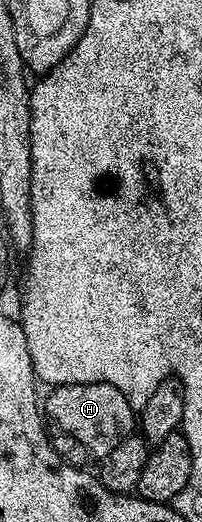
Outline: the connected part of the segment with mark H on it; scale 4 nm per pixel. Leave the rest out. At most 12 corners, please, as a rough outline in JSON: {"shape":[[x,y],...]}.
{"shape":[[112,384],[55,386],[44,414],[105,456],[130,433]]}

